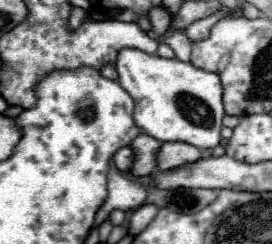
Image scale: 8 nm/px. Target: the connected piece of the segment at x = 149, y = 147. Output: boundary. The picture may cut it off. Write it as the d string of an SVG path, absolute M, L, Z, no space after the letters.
M141 133L133 139L131 143L131 149L135 151L135 163L131 165L131 175L135 177L143 177L143 175L149 175L157 165L155 165L155 153L159 149L159 141Z

